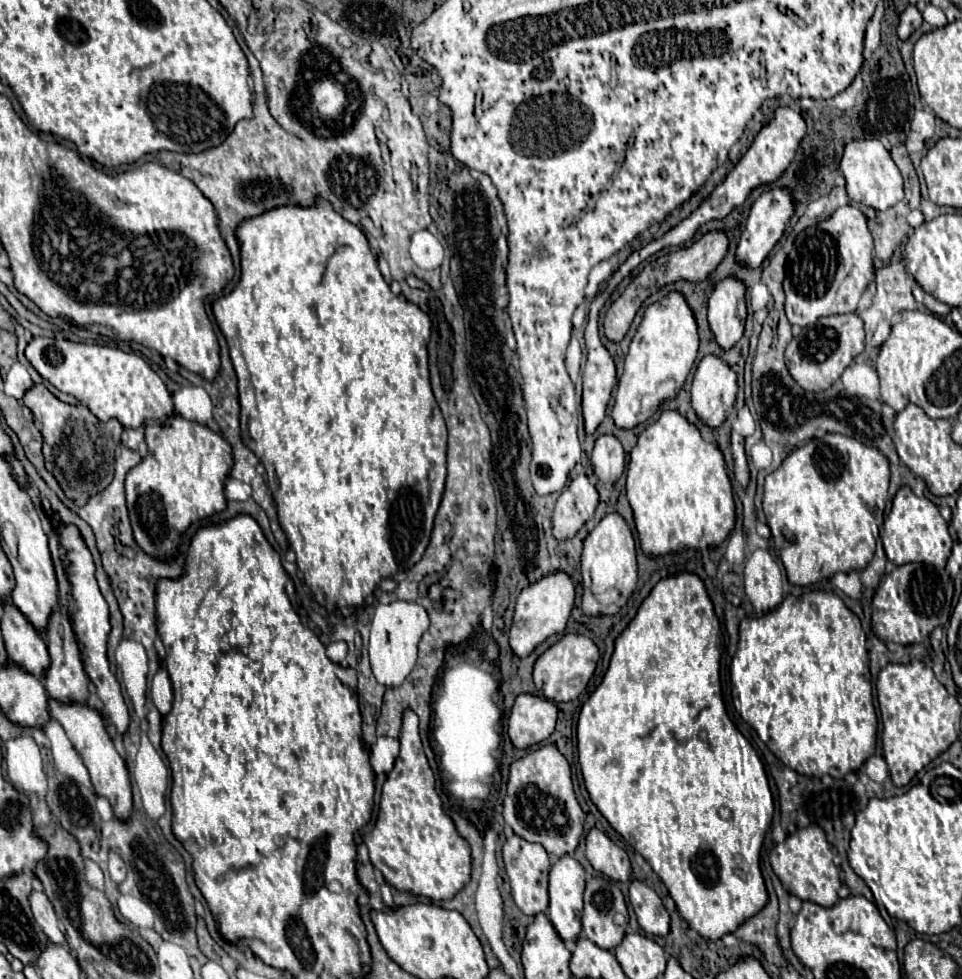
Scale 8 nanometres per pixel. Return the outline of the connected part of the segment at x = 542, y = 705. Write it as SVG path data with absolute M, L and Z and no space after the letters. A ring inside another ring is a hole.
M518 695L508 717L508 737L516 749L530 749L554 733L556 705L536 695Z

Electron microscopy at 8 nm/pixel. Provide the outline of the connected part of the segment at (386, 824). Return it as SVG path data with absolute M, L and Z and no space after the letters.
M404 709L402 713L400 753L394 769L386 775L374 829L362 839L372 865L400 891L444 901L452 899L470 881L470 845L458 835L452 819L442 811L442 801L434 789L434 775L418 735L418 715L412 709Z

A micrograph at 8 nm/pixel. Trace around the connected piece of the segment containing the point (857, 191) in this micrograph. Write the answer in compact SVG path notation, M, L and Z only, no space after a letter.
M864 139L864 141L848 143L840 161L840 171L846 179L848 197L860 205L872 207L876 211L884 211L896 205L900 199L904 199L902 175L896 169L896 163L892 161L890 151L886 151L878 139Z

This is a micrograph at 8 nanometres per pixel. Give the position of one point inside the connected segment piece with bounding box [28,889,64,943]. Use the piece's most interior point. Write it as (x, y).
(42, 910)

